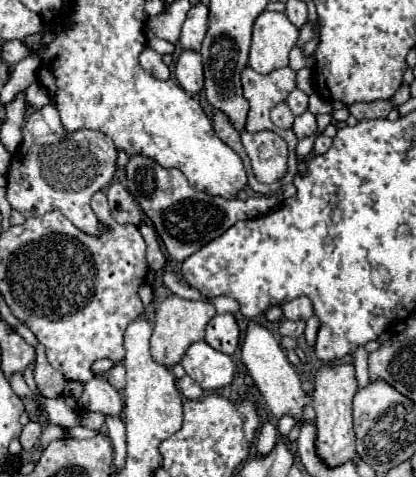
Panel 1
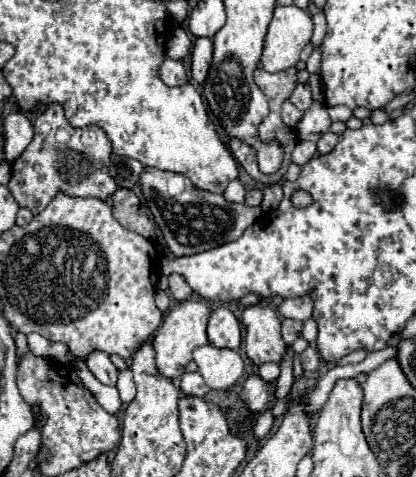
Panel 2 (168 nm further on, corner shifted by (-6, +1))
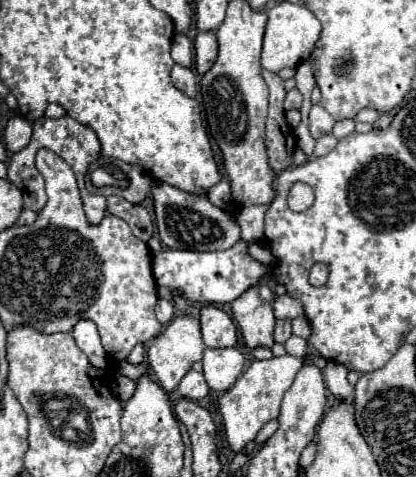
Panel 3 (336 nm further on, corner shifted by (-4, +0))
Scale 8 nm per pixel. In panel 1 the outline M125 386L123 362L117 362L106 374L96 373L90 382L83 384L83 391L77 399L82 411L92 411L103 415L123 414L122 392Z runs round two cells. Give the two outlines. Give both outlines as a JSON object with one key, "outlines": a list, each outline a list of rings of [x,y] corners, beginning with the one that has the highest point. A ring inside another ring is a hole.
{"outlines":[[[[122,361],[115,363],[114,367],[104,374],[104,376],[114,389],[117,389],[118,392],[123,392],[125,386],[125,368]]],[[[100,373],[93,374],[90,382],[83,384],[83,391],[77,399],[77,406],[82,411],[92,411],[103,415],[123,414],[122,393],[114,389],[105,376]]]]}

